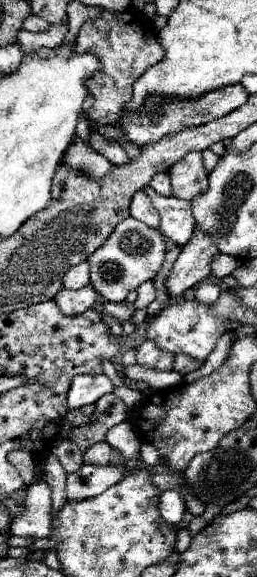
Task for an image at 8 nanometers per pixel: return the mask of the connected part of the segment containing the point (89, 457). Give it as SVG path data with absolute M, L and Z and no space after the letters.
M96 443L84 453L84 463L88 465L108 465L110 463L110 453L112 447L108 443Z

